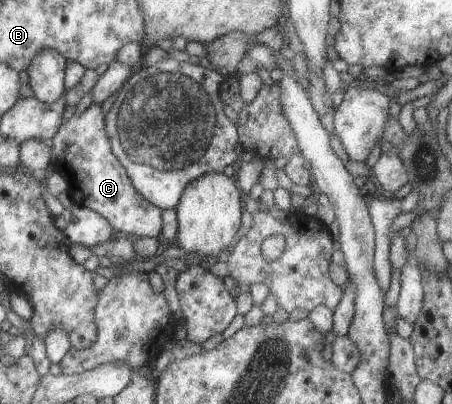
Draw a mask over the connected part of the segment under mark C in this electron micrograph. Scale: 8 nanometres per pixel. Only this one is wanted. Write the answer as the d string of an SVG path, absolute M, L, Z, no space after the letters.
M93 103L81 116L73 116L66 121L62 130L52 142L56 172L63 175L71 183L75 197L83 206L96 210L112 226L113 230L125 232L133 239L136 237L158 238L163 228L163 211L153 206L144 196L137 192L130 178L111 148L111 138L107 134L107 122L101 106Z

